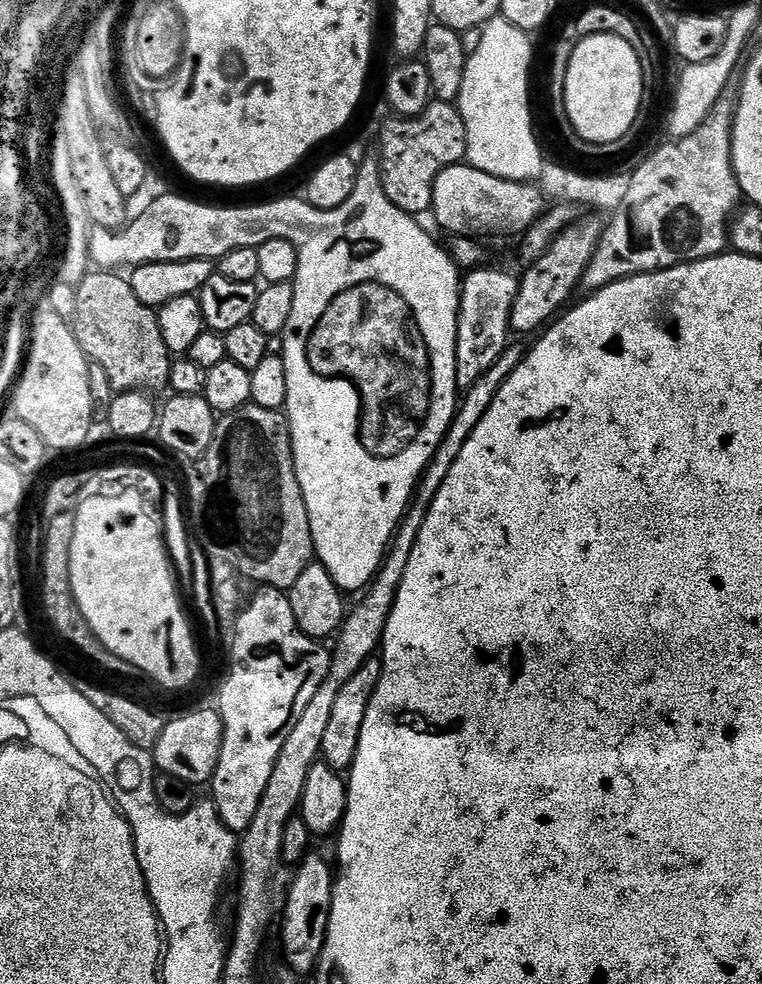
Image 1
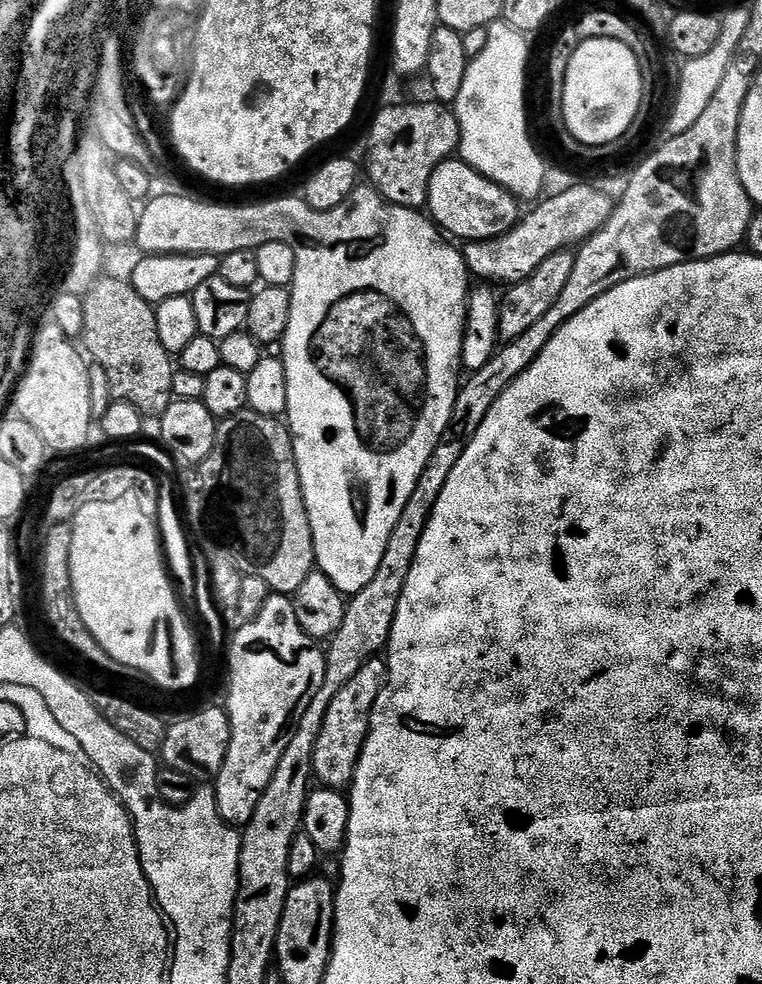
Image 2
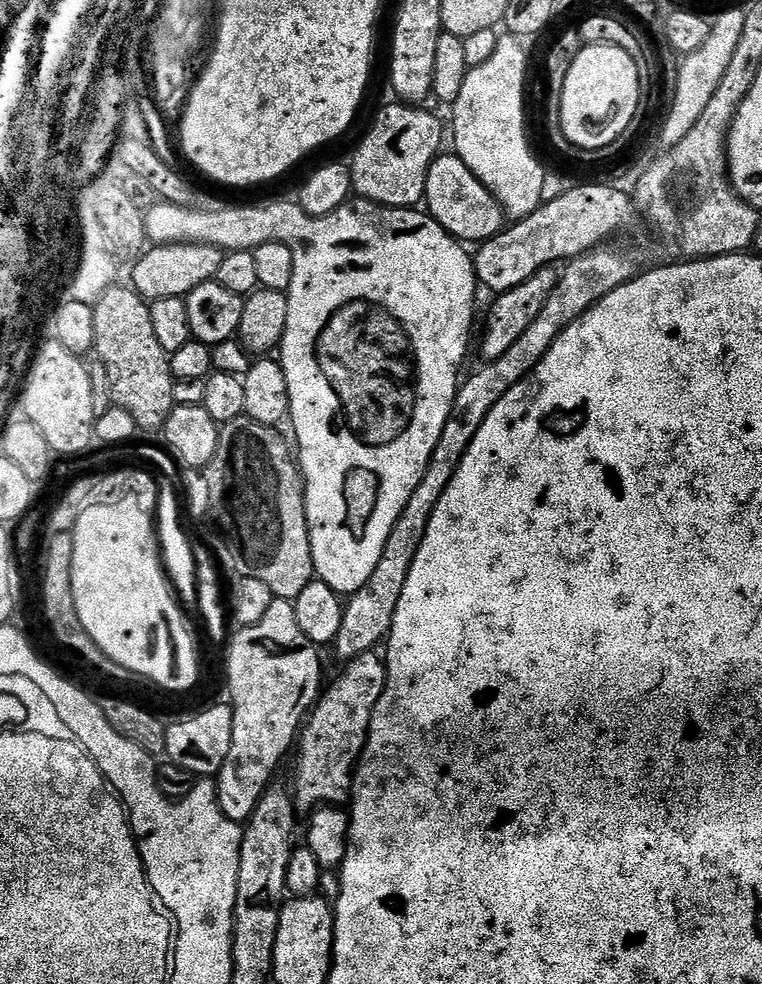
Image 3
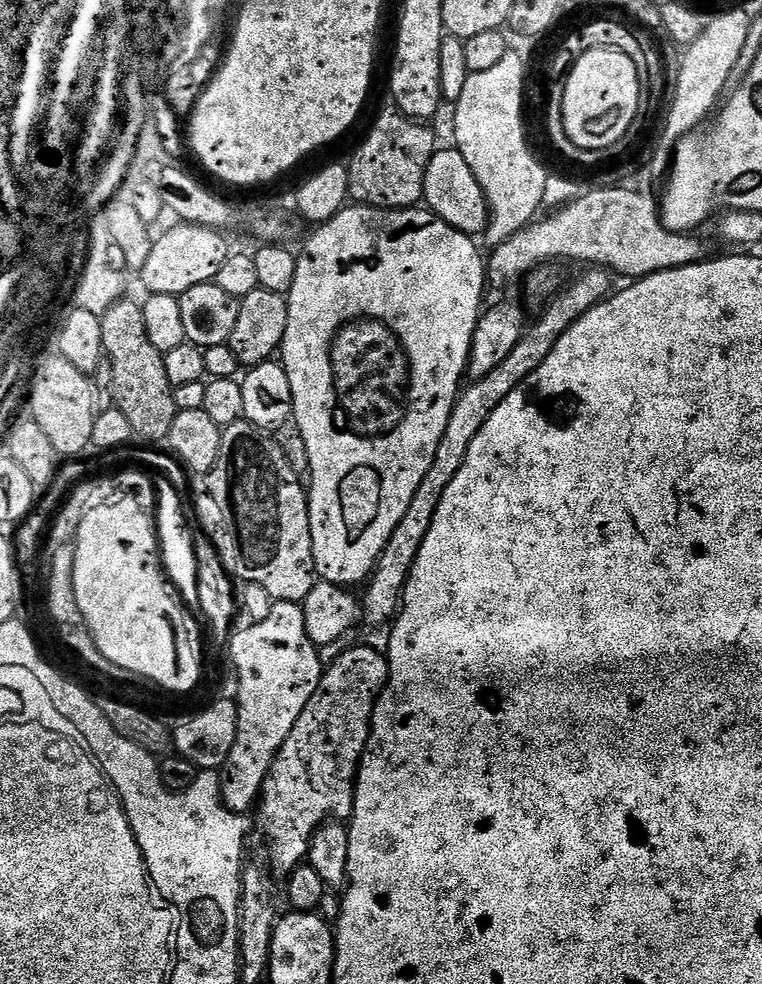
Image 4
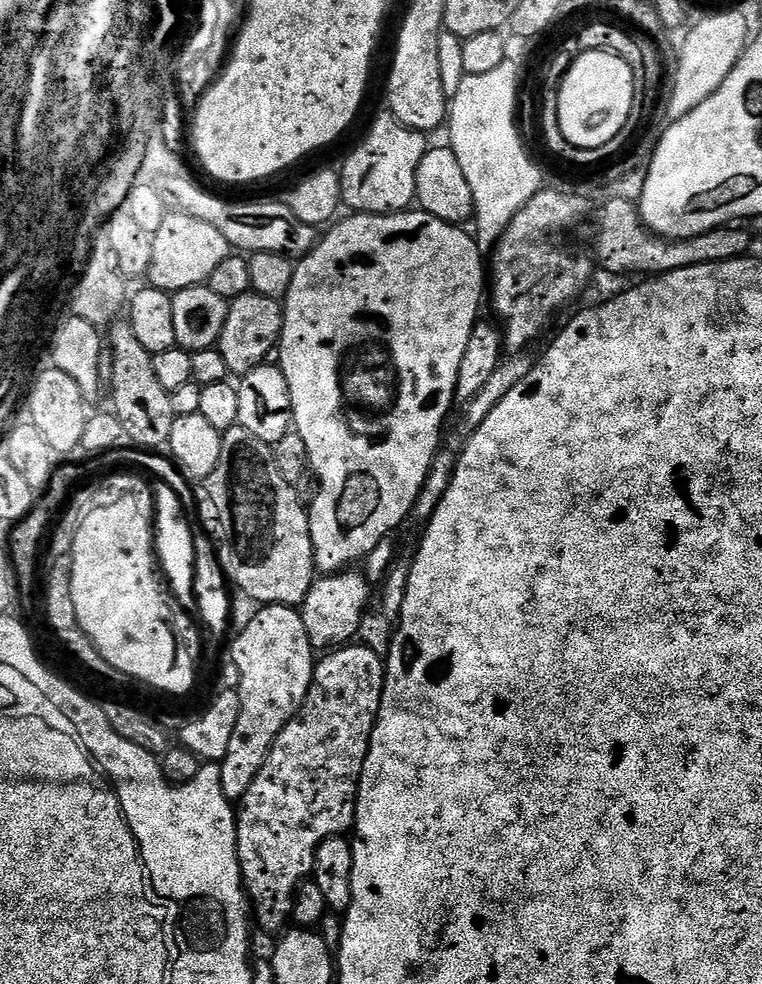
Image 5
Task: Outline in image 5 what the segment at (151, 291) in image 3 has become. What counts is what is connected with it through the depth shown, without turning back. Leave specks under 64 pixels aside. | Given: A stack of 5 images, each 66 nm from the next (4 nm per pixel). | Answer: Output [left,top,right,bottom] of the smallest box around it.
[146,210,229,294]

